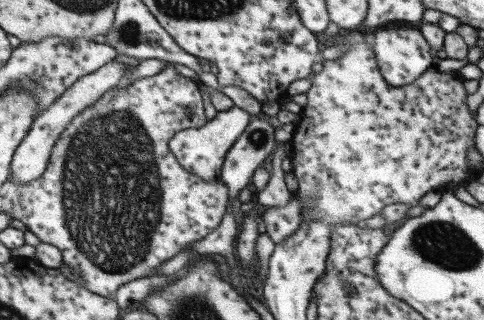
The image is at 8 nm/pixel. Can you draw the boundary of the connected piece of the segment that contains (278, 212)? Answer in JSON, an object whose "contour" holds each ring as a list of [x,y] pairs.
{"contour":[[[298,191],[285,206],[264,208],[262,222],[276,245],[293,236],[303,224],[303,203],[299,199]]]}

